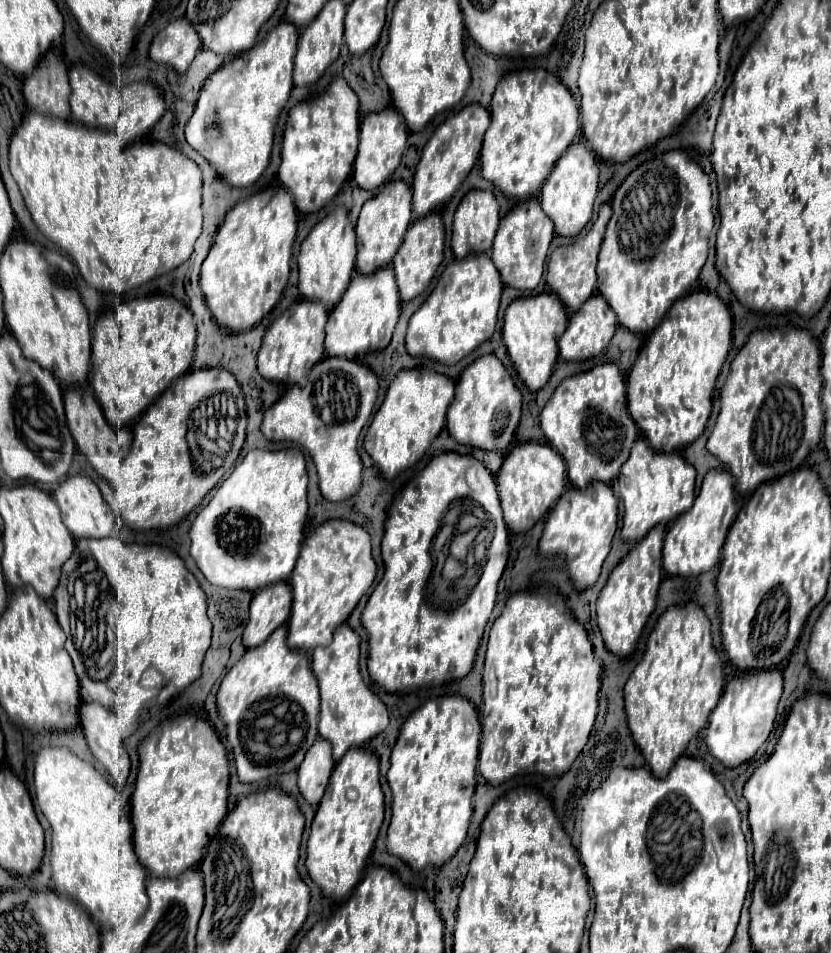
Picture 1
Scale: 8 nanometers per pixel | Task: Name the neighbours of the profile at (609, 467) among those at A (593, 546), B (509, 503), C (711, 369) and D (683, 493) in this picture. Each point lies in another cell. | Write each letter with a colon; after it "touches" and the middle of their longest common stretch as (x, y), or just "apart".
A: touches (589, 483)
B: touches (562, 459)
C: touches (627, 407)
D: touches (627, 457)

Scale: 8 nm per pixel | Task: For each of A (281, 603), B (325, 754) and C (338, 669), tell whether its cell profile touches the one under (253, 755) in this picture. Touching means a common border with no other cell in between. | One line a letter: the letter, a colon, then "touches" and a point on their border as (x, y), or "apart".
A: touches (266, 638)
B: touches (306, 752)
C: touches (319, 697)

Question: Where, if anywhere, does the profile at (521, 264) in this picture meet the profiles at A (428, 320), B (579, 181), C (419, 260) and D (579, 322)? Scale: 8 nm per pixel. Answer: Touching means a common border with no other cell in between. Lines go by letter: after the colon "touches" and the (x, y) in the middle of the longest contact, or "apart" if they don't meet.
A: touches (496, 268)
B: touches (547, 214)
C: apart
D: apart

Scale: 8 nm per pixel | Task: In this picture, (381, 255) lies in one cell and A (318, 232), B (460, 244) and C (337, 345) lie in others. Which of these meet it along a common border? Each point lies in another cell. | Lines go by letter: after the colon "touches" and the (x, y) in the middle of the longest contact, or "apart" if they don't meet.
A: touches (355, 248)
B: apart
C: touches (373, 271)

